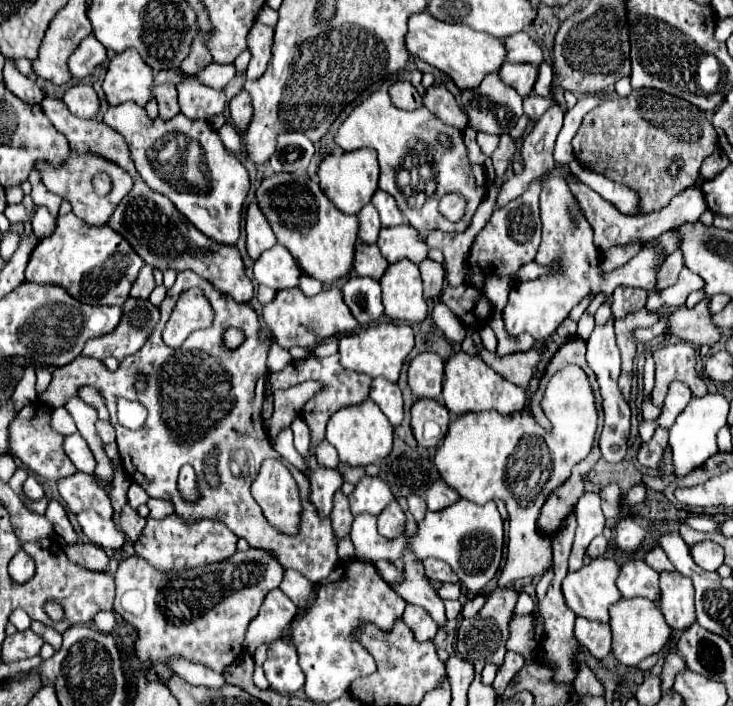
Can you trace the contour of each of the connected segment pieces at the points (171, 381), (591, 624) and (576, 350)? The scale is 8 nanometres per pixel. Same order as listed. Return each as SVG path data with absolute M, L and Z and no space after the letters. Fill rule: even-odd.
M194 271L178 273L176 283L168 289L166 299L160 303L158 309L160 321L158 327L154 327L154 333L150 333L142 349L122 359L120 367L114 373L110 373L98 359L76 357L68 365L54 369L50 389L46 389L40 395L40 399L56 409L66 403L66 397L74 397L82 385L98 387L110 409L110 423L116 429L116 443L124 469L132 477L132 481L148 493L148 497L172 501L174 513L180 515L186 523L194 523L204 517L222 521L236 537L246 539L250 547L266 549L274 555L274 559L282 561L286 569L300 571L312 583L322 581L338 565L336 537L330 519L318 515L310 501L310 481L294 466L285 464L299 487L303 507L300 531L294 539L288 539L274 531L262 517L258 503L250 495L250 485L258 475L260 463L264 459L282 461L282 457L274 451L262 423L268 345L260 341L262 325L258 321L258 315L250 305L226 297L226 293L214 289L210 281L198 277ZM188 285L196 285L208 295L214 309L214 325L210 329L192 331L188 339L182 343L182 347L172 349L166 347L160 333L180 293L186 291ZM228 327L240 327L246 333L244 345L236 351L226 349L222 343L222 333ZM138 375L146 375L146 387L142 391L136 391L134 387ZM120 397L140 401L148 409L148 421L140 431L130 431L118 423L116 401ZM214 449L218 487L210 487L204 473L206 459ZM186 463L190 463L196 469L202 487L202 503L196 505L182 503L182 497L176 489L178 471Z
M576 617L574 637L598 661L604 661L606 655L610 653L610 639L612 639L610 625L602 625L598 621L586 621L582 617Z
M578 335L568 337L568 339L562 343L562 347L554 353L554 357L550 359L550 363L546 365L546 371L544 371L544 375L542 375L542 379L540 379L540 385L538 385L536 393L534 393L532 399L530 399L530 407L534 407L534 413L536 413L538 417L540 417L538 403L540 403L540 399L542 399L544 389L546 389L546 383L552 379L552 375L554 375L556 371L560 371L562 367L566 367L566 365L570 365L570 363L576 363L576 365L580 365L590 377L594 375L594 373L588 369L588 363L586 363L584 355L586 355L586 343L584 343Z

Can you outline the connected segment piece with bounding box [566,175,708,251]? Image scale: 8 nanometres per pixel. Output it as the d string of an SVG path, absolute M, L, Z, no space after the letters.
M568 175L566 183L570 183L570 191L574 193L574 197L578 197L578 205L582 205L582 213L586 213L586 221L590 221L590 225L594 229L594 245L600 251L608 251L610 247L616 247L616 245L624 247L624 245L630 245L634 241L644 245L647 241L659 237L663 233L670 231L670 229L676 229L678 225L698 221L698 217L708 209L702 191L696 189L696 187L688 187L686 191L676 195L670 201L670 205L659 211L640 216L622 215L612 203L604 201L598 193L594 193L588 185L578 181L574 175Z

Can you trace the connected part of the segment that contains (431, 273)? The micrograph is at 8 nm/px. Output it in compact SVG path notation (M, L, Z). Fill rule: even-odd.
M426 259L420 265L420 273L422 273L422 281L424 281L424 297L428 301L438 299L442 293L442 283L444 283L444 265Z

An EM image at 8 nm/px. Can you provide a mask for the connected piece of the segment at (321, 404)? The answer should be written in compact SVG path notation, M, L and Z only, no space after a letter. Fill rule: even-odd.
M332 355L332 357L306 357L306 359L300 359L300 361L292 361L286 369L282 369L280 373L270 373L268 377L268 385L270 389L288 389L288 387L294 387L298 383L304 383L308 379L314 379L314 381L320 381L324 385L324 389L314 397L310 399L304 408L300 417L306 421L308 429L310 429L310 451L314 451L318 447L318 441L324 439L324 431L326 431L326 423L328 419L342 407L348 407L348 405L358 405L362 401L368 399L368 391L370 391L370 383L372 379L366 377L364 373L350 373L348 369L342 369L340 361L338 361L338 355Z

